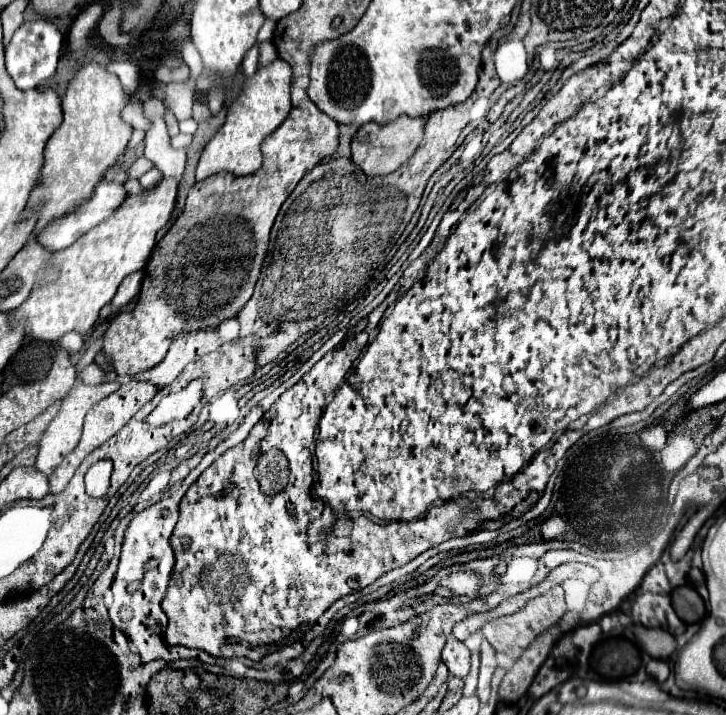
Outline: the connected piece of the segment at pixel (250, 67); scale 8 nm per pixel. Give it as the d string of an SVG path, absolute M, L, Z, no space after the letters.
M254 44L246 56L244 56L244 62L242 62L242 70L246 76L252 76L258 68L258 56L260 56L260 44Z

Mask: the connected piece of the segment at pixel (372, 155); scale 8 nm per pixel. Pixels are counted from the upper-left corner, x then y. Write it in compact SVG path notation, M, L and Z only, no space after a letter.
M400 116L386 126L364 124L352 138L352 162L358 164L362 168L362 172L368 176L382 176L382 174L394 172L416 152L420 140L424 136L424 122L426 122L424 118Z

